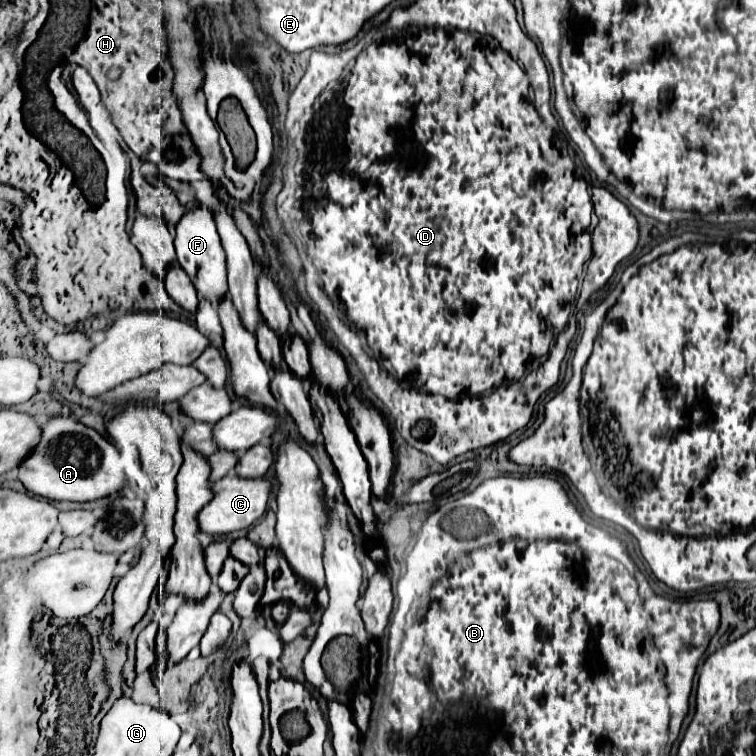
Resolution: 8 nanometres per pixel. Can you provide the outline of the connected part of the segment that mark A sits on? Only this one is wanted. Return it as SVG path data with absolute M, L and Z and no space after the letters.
M70 417L48 419L42 425L40 443L36 443L30 455L22 459L18 467L18 479L28 491L50 501L94 501L112 495L126 481L120 462L131 463L132 455L138 455L140 461L140 453L136 449L136 443L112 441L108 427L106 428L107 435L102 437L98 431L82 425L76 419Z

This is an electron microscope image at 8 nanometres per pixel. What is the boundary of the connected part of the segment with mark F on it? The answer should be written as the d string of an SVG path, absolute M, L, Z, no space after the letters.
M194 209L188 215L180 219L176 225L176 257L180 267L186 271L190 281L194 283L200 297L210 301L212 305L218 305L226 293L228 293L228 281L226 281L226 259L224 249L216 231L216 223L210 211L206 209Z

